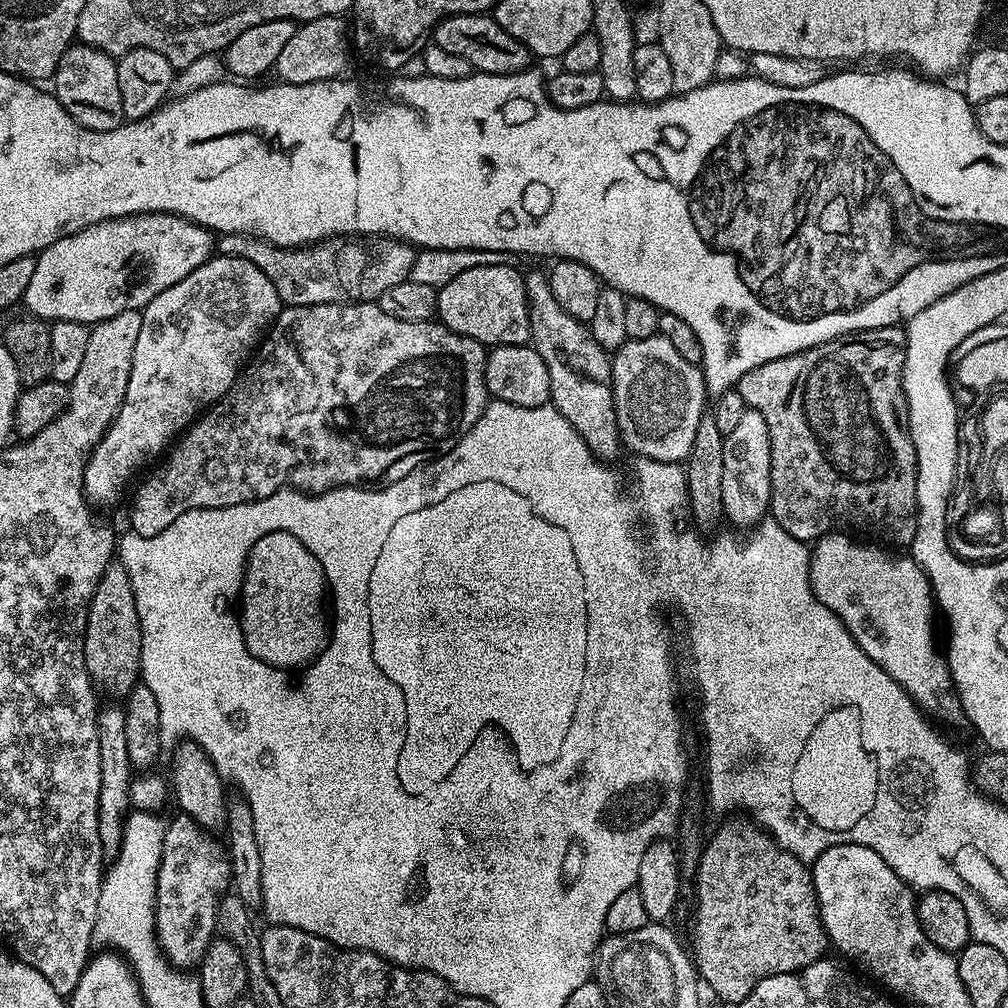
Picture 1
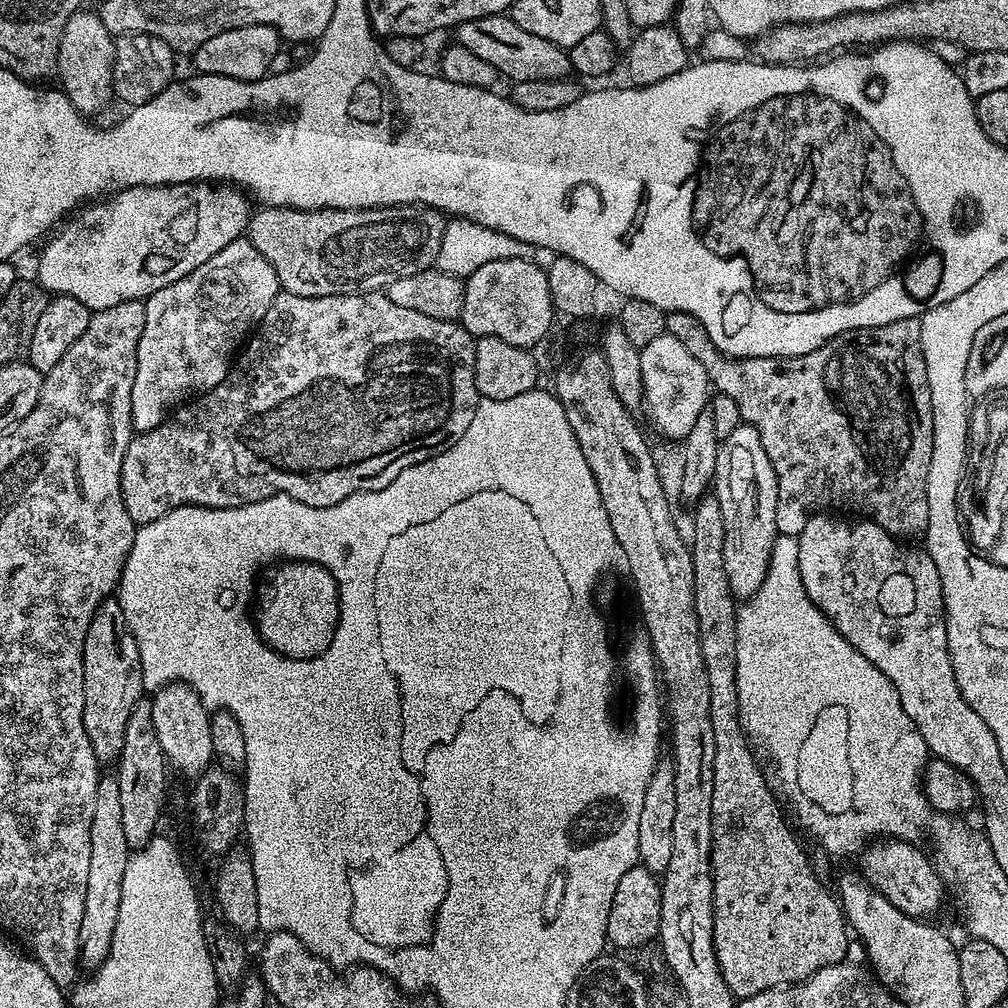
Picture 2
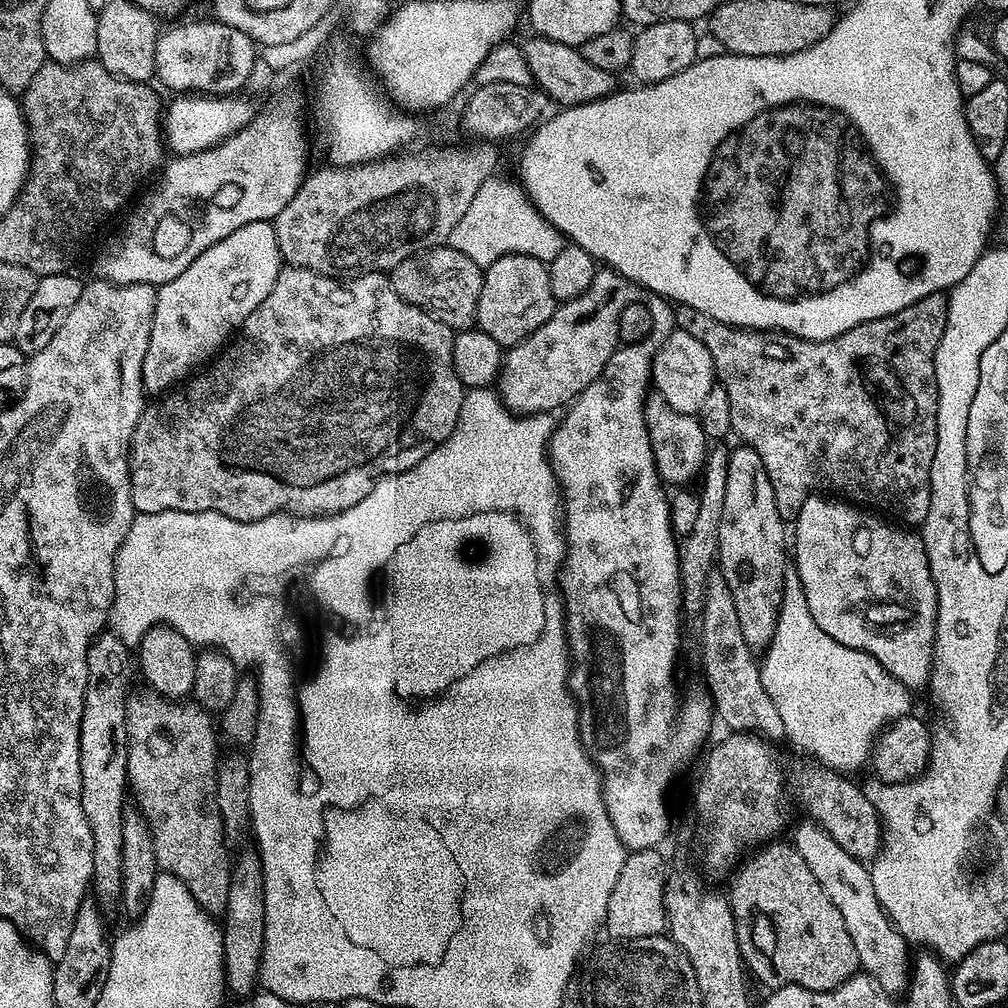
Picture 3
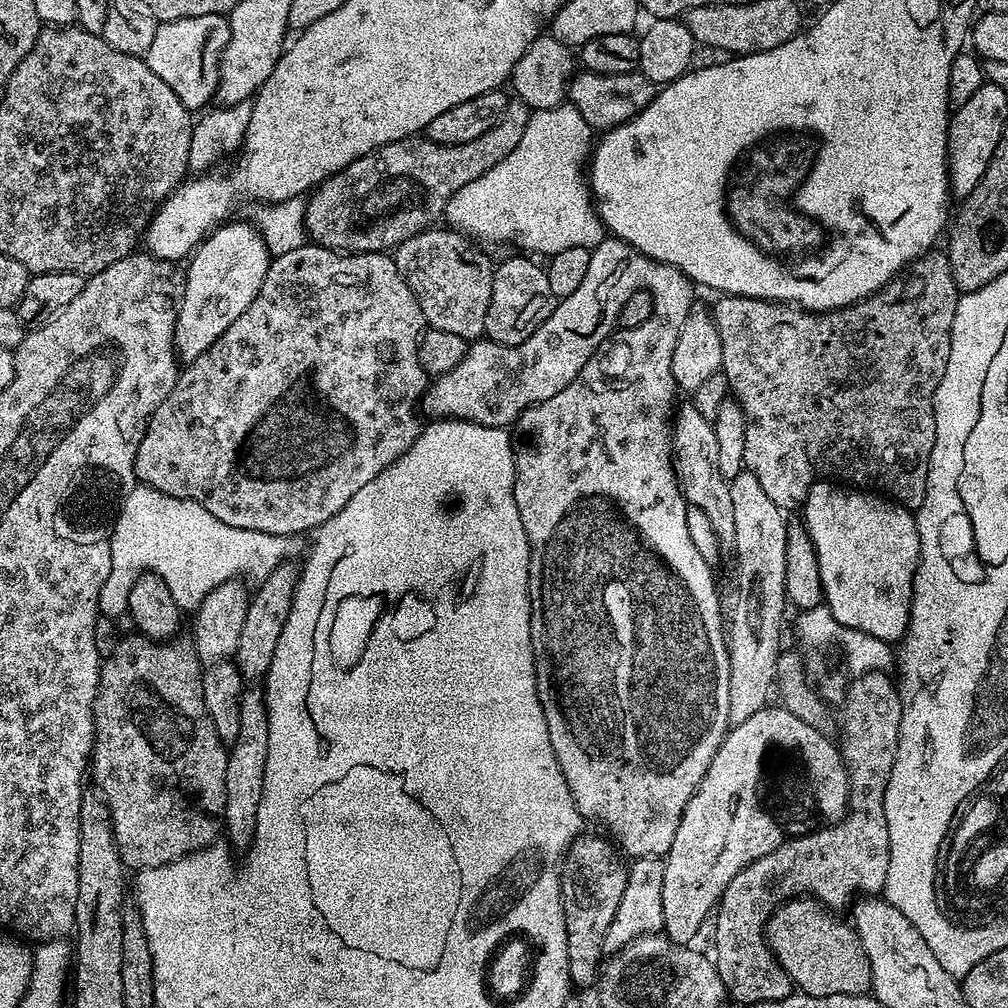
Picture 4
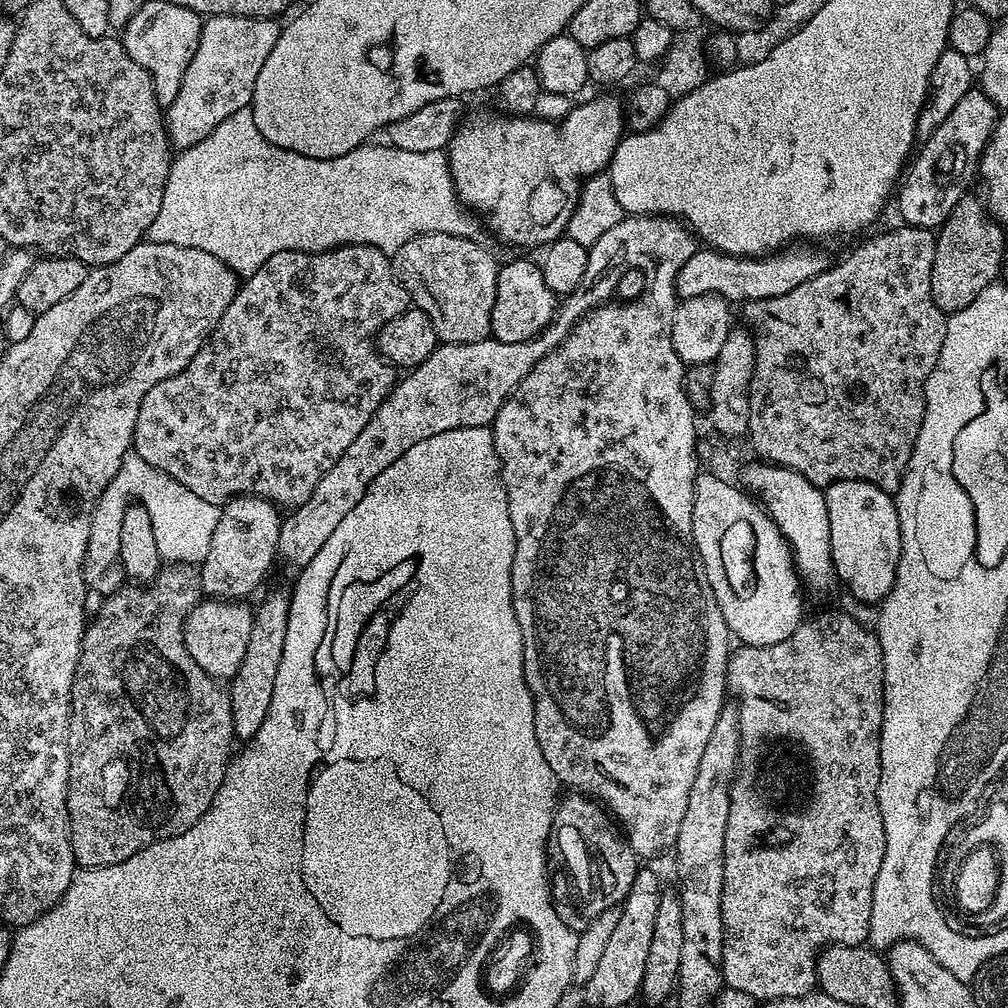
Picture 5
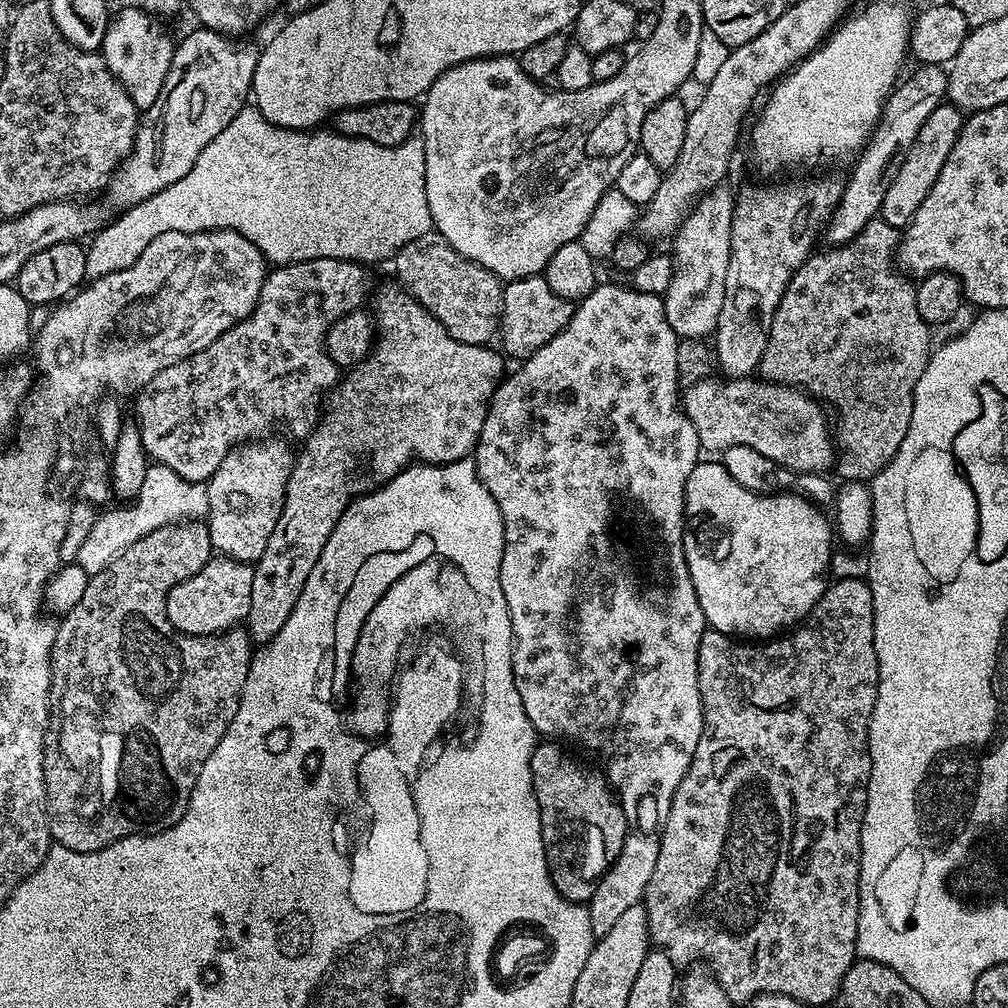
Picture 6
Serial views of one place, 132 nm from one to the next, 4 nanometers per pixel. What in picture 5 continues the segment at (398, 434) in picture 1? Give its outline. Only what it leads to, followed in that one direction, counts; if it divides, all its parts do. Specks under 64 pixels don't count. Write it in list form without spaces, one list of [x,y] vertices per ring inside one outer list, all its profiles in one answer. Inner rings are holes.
[[[347,244],[341,248],[333,248],[331,252],[279,252],[263,264],[252,276],[247,277],[237,287],[236,296],[230,306],[222,314],[216,328],[208,335],[208,339],[190,358],[190,362],[178,374],[158,382],[158,386],[146,392],[142,398],[142,406],[138,406],[138,422],[134,430],[132,448],[150,466],[170,474],[186,490],[194,490],[198,498],[217,506],[223,506],[238,496],[261,496],[284,510],[301,508],[314,494],[314,486],[346,454],[350,442],[362,434],[362,426],[370,422],[370,418],[382,406],[382,402],[396,387],[398,372],[378,351],[377,337],[382,326],[398,314],[402,314],[410,306],[408,291],[398,282],[396,271],[392,268],[389,253],[375,248],[373,244]]]

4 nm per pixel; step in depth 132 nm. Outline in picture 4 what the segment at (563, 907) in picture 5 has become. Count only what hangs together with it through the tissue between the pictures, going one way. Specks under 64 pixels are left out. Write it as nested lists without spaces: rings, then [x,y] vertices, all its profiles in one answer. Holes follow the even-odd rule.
[[[581,834],[576,837],[560,878],[560,899],[564,901],[566,922],[568,978],[575,987],[577,984],[580,988],[588,989],[598,979],[600,965],[606,956],[606,930],[610,922],[614,922],[614,914],[618,910],[618,902],[622,902],[622,890],[626,890],[628,877],[625,861],[620,861],[621,853],[614,847],[613,841],[600,836]]]

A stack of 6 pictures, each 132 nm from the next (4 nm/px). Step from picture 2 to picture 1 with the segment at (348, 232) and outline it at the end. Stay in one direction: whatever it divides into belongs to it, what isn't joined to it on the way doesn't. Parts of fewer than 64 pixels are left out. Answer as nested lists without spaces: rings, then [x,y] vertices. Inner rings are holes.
[[[223,234],[215,241],[215,251],[221,256],[246,258],[246,262],[254,262],[270,282],[274,282],[274,290],[278,290],[281,301],[285,305],[306,306],[307,304],[347,304],[349,302],[376,302],[390,286],[398,286],[398,282],[409,279],[416,258],[417,249],[404,240],[394,240],[391,236],[370,236],[367,238],[333,238],[322,240],[319,244],[309,244],[302,248],[280,248],[256,236],[239,236]]]

